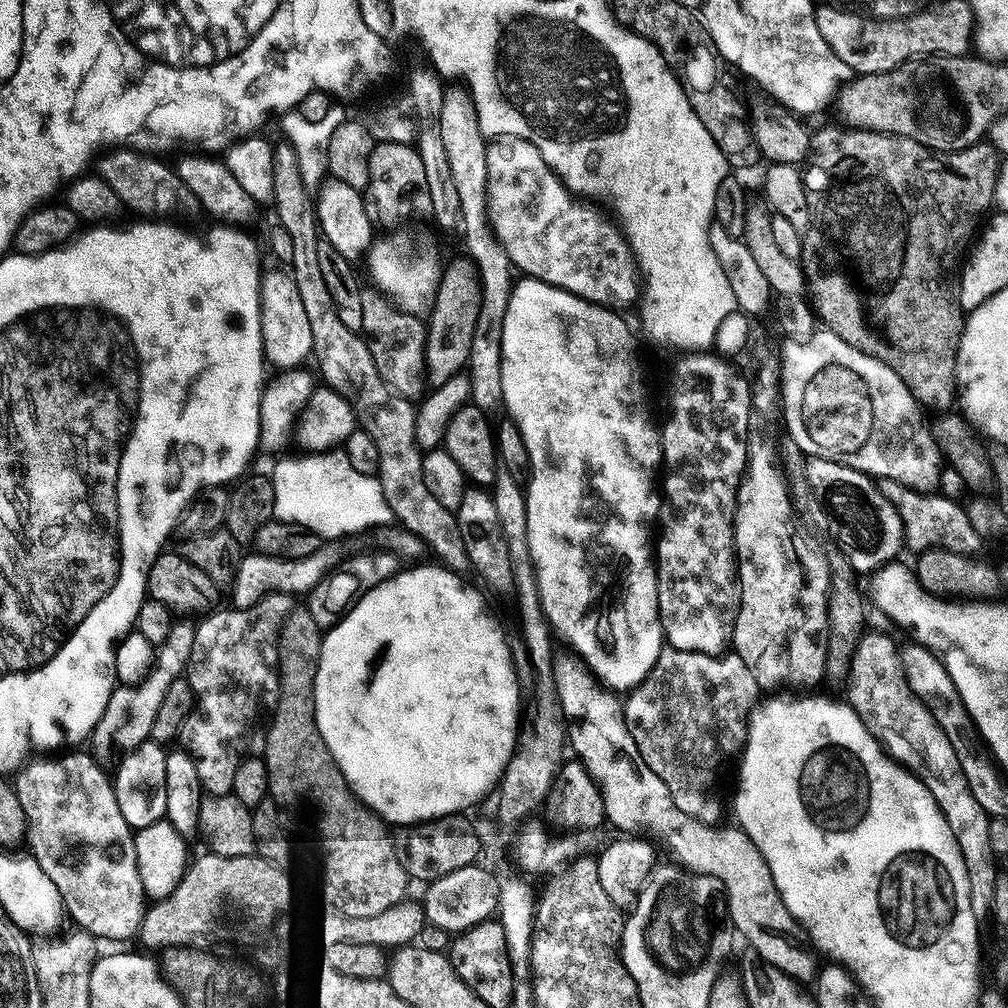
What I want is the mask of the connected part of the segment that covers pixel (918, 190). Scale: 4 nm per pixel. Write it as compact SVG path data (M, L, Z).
M847 126L839 127L840 128L820 128L817 132L815 129L815 131L811 133L812 146L810 149L810 163L803 169L806 198L810 206L810 226L803 229L802 232L804 241L802 242L802 250L800 251L798 263L804 272L804 287L806 289L807 299L811 303L812 311L816 313L817 321L819 321L823 327L829 328L834 334L838 334L838 338L842 338L842 342L850 342L850 346L854 346L858 350L862 350L866 354L870 354L874 358L886 362L886 366L890 366L890 370L894 370L894 374L898 374L898 378L902 378L902 382L906 382L910 394L914 394L914 398L925 409L931 410L931 408L933 408L936 414L947 413L949 409L951 409L948 407L950 407L951 404L953 407L958 400L958 393L956 391L956 351L958 350L960 339L964 333L964 321L966 319L966 310L960 304L960 274L962 271L962 261L965 259L966 249L973 243L974 237L981 227L982 219L980 220L980 215L982 215L988 207L993 207L996 198L996 179L1000 176L1002 156L988 142L972 144L969 148L963 148L957 152L951 150L933 150L927 148L926 145L920 144L912 137L892 136L890 133L870 132Z

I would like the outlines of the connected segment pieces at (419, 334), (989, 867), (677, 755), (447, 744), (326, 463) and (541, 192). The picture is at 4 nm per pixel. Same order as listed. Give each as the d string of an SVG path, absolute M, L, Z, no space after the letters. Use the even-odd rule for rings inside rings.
M368 288L362 291L363 334L371 358L374 359L379 376L400 396L411 400L421 399L428 384L425 362L425 323L392 305L378 290ZM424 386L426 387L424 388Z
M869 631L860 637L860 642L852 656L851 670L849 672L848 703L855 713L858 714L863 725L870 730L871 734L879 741L893 759L900 763L909 771L913 771L920 778L920 781L931 792L931 796L938 802L939 808L943 811L944 817L950 824L955 840L959 844L960 853L966 862L967 876L970 878L970 898L974 916L981 924L987 923L993 917L994 902L994 882L1000 875L996 869L997 859L994 857L990 844L989 822L991 817L984 811L974 799L974 794L967 785L966 776L962 774L961 764L958 762L957 755L950 740L938 722L934 721L934 716L930 714L925 704L914 694L906 681L905 671L902 669L902 660L898 644L886 634Z
M667 646L662 648L653 668L640 684L627 693L623 705L630 738L634 738L634 746L638 746L646 766L666 782L666 790L670 790L670 798L674 798L674 806L678 806L682 814L690 814L703 824L716 826L721 823L724 804L720 801L720 771L731 756L739 757L743 753L748 741L749 717L761 696L762 690L758 682L754 682L752 665L742 662L740 656L711 656Z
M417 563L396 572L389 580L363 593L349 607L348 613L323 633L320 641L320 657L314 682L314 706L318 730L330 750L336 765L344 771L344 777L353 792L365 806L377 812L389 825L411 826L423 820L437 820L440 816L454 816L472 808L488 791L495 789L503 778L507 764L516 750L517 733L522 725L522 707L519 700L518 678L508 645L509 637L488 609L484 596L476 588L464 584L453 569L439 563Z
M343 450L300 454L297 460L280 460L270 470L270 477L274 486L273 517L286 523L296 523L325 541L336 542L341 539L339 536L352 536L355 532L366 531L367 528L372 530L377 526L393 523L394 517L382 494L379 479L375 475L367 476L354 470Z
M517 136L495 137L495 139L488 144L486 174L488 175L488 222L492 226L492 233L496 236L496 241L506 250L513 269L520 271L521 268L521 270L524 271L521 273L523 273L525 277L533 280L541 280L547 284L553 284L555 288L565 288L570 294L580 296L584 300L589 300L591 304L612 306L630 299L632 295L634 295L633 297L637 295L638 269L636 267L636 258L632 255L631 248L628 247L628 241L625 240L624 233L620 231L615 223L610 224L608 222L609 217L607 215L604 215L605 217L599 216L599 214L592 209L595 207L593 207L591 203L585 202L580 198L574 198L573 193L568 191L568 187L556 177L556 171L550 166L546 166L542 154L538 154L538 150L533 144Z

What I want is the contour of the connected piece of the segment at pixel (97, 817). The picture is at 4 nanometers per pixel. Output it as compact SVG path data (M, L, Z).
M84 750L69 751L72 752L69 756L60 756L57 760L33 759L15 773L14 787L24 811L26 848L38 866L42 866L46 878L58 886L64 911L77 929L101 941L128 940L139 933L146 911L146 897L138 878L132 842L134 829L122 818L109 773L107 776L100 769L103 767L94 756L80 751Z

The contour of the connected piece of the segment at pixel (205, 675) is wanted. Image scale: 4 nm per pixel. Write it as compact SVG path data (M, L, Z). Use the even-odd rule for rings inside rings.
M286 592L266 594L249 608L228 606L225 607L225 612L213 610L195 625L194 646L190 650L186 669L186 677L195 696L195 707L180 728L178 743L180 742L179 747L193 760L198 780L206 780L206 782L200 782L200 787L209 796L227 796L234 786L234 774L218 774L216 786L212 782L214 770L222 772L220 760L216 760L216 768L214 768L214 756L222 756L222 754L208 754L208 752L222 752L222 722L258 722L256 716L262 704L268 702L272 708L276 706L276 697L280 693L280 688L274 688L274 677L278 674L268 672L266 668L268 656L262 656L262 652L266 648L272 648L279 640L280 627L283 626L284 619L292 613L294 607L292 600L293 597Z

